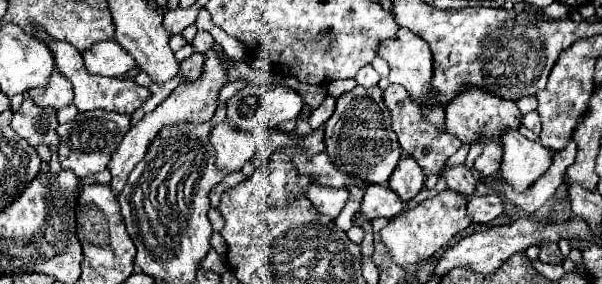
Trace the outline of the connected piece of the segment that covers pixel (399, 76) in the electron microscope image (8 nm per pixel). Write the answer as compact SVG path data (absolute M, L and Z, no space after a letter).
M401 27L395 39L387 39L379 45L379 57L383 57L391 67L391 73L389 73L391 83L403 85L411 95L411 99L423 99L423 119L439 129L445 129L445 107L439 103L439 91L431 87L433 57L431 57L429 45L419 35Z

